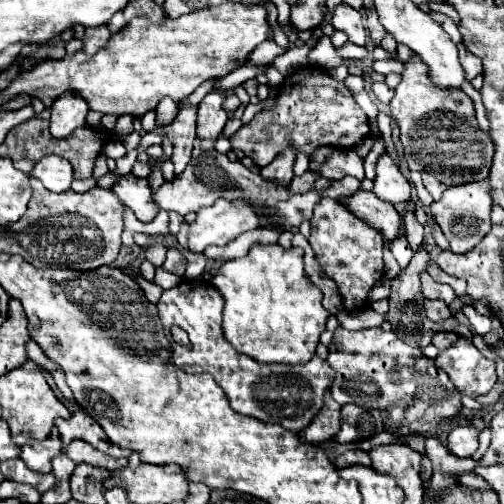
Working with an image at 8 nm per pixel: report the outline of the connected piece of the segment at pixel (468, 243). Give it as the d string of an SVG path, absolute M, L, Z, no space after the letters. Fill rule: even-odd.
M478 181L478 183L466 183L466 185L456 185L448 187L438 203L430 205L430 213L444 231L446 239L450 241L450 251L454 253L466 253L474 249L486 233L492 229L490 223L490 211L492 211L492 195L490 195L490 181Z

